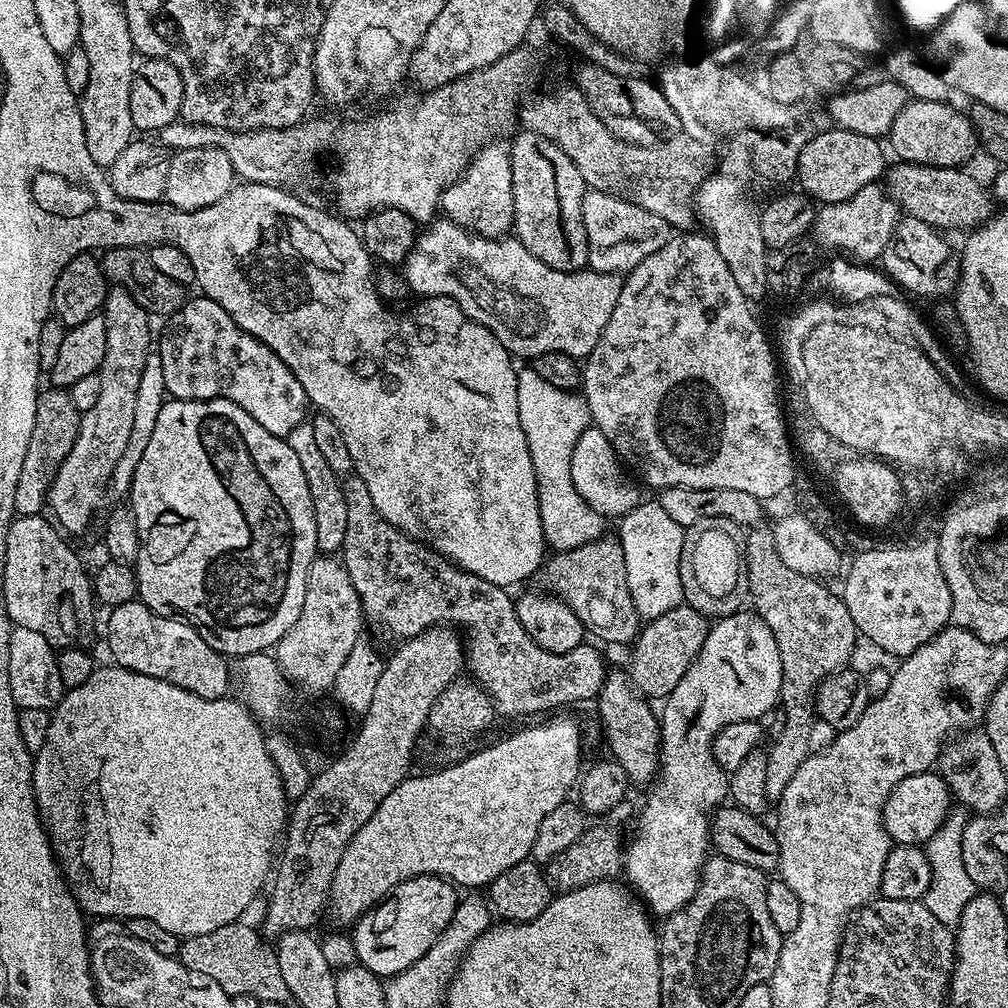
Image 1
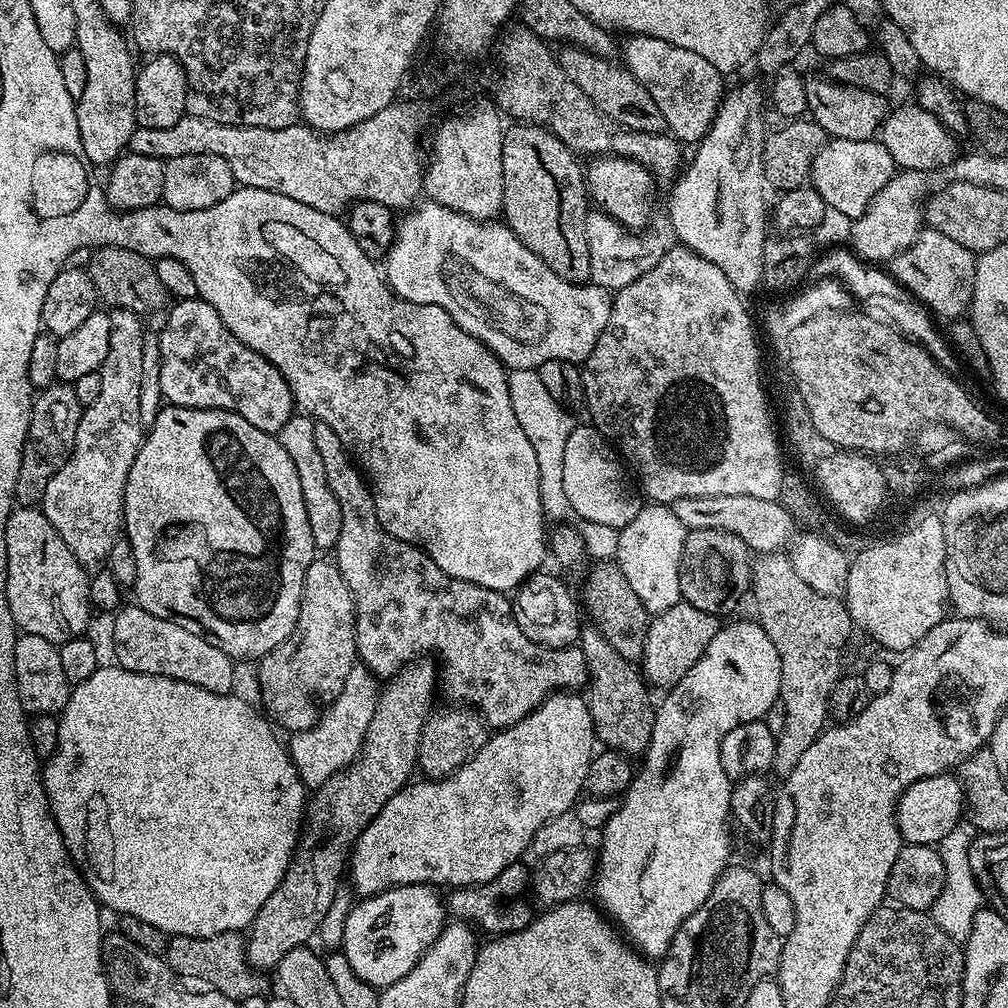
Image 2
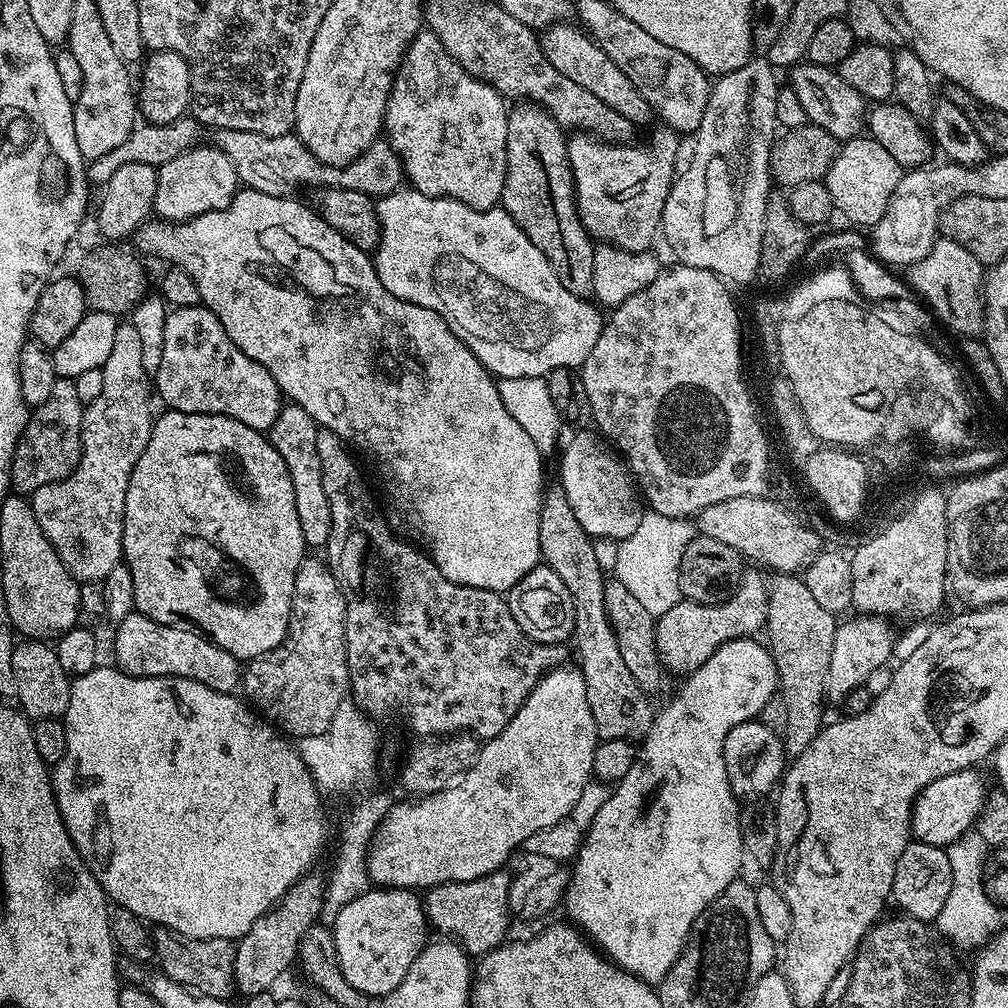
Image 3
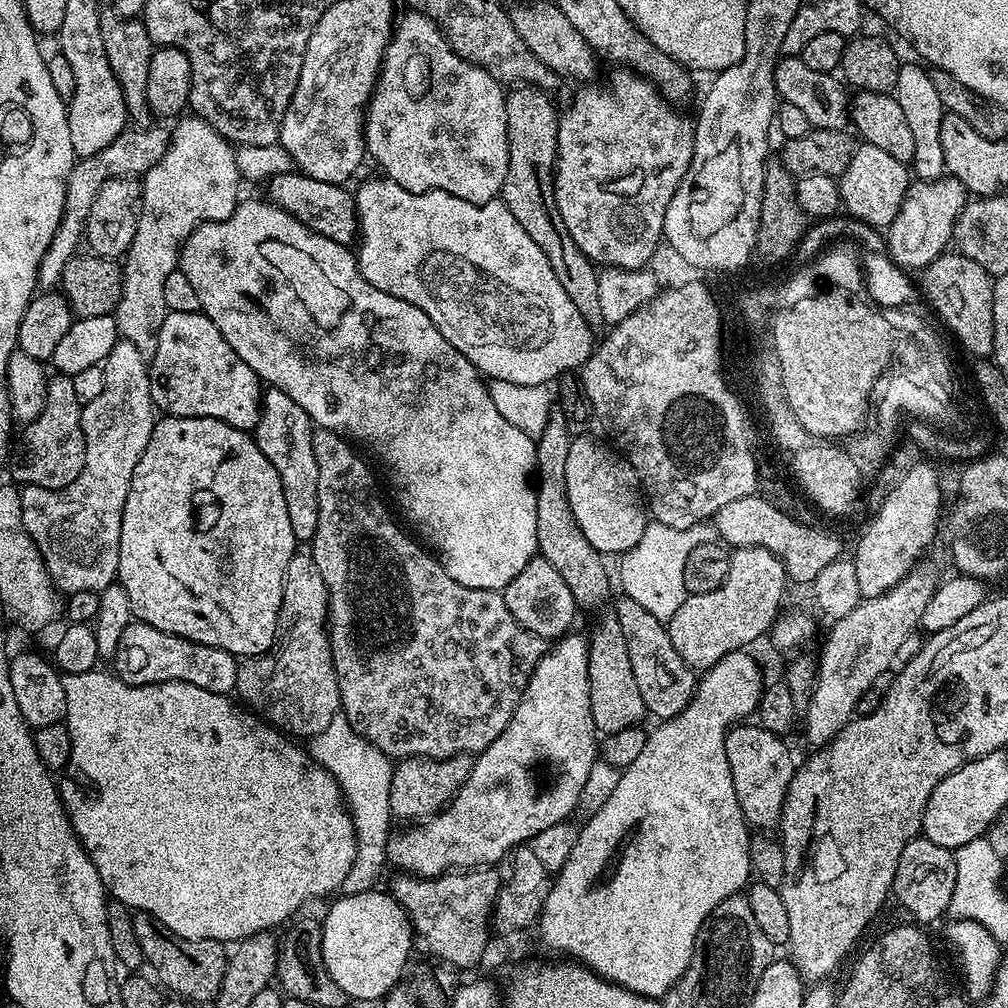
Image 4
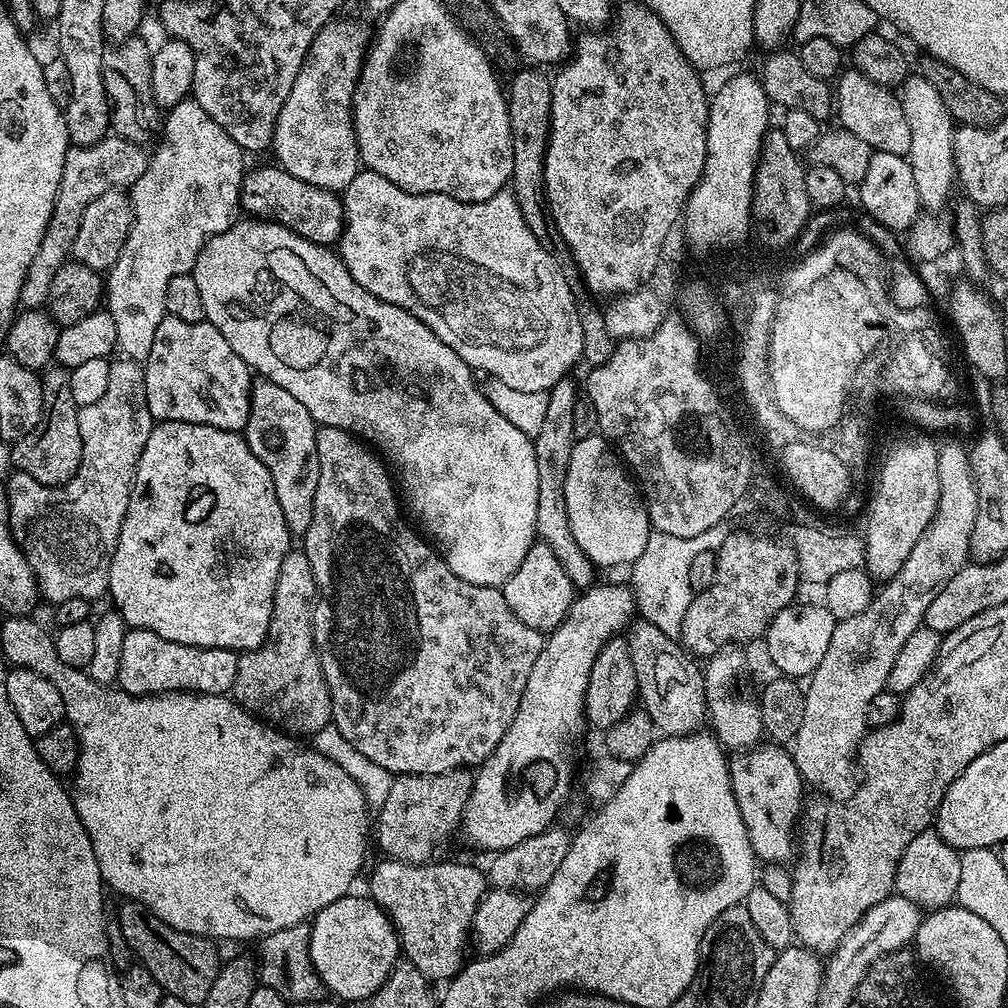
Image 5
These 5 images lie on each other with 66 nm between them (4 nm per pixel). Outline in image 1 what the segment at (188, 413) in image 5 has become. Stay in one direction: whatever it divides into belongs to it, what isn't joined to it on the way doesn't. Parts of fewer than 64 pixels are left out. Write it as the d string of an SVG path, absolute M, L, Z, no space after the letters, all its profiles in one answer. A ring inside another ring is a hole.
M203 294L197 297L197 300L188 298L180 310L167 317L165 324L168 325L165 326L164 333L161 336L159 333L158 336L160 365L162 374L166 377L168 396L174 400L229 400L242 406L242 410L246 410L254 422L266 426L270 434L288 437L294 426L305 423L310 412L302 382L294 378L290 366L286 366L286 362L282 362L282 358L270 350L270 346L258 342L258 338L246 334L246 330L237 326L234 318L230 318L230 314L226 314L218 302Z

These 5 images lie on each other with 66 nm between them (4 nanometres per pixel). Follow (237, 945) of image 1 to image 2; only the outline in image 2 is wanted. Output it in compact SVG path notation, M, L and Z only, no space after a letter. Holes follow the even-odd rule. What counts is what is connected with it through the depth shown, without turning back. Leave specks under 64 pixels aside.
M223 932L213 936L173 936L168 940L168 965L176 973L192 982L214 988L234 1001L251 996L262 996L269 991L267 975L261 974L248 963L246 940L240 932Z

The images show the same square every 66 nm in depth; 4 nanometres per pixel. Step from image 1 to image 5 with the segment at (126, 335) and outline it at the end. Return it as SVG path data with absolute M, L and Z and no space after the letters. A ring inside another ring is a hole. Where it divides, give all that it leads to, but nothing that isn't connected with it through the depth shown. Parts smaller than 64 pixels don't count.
M127 358L113 359L110 363L110 379L106 385L106 391L102 393L102 398L94 402L94 406L86 406L78 411L78 434L82 434L82 462L80 469L74 474L70 482L60 485L59 488L48 488L42 482L34 482L30 474L25 472L13 471L12 477L6 481L8 490L8 521L12 537L15 538L16 544L24 551L26 562L34 570L36 586L41 597L44 596L49 600L52 606L68 601L70 598L82 598L89 602L95 602L101 595L102 597L108 591L108 579L110 578L110 562L114 558L114 550L118 546L118 534L122 530L122 522L126 518L126 506L130 502L132 493L132 479L136 477L136 467L138 458L142 458L142 446L146 446L146 438L150 438L152 425L154 423L150 410L146 406L146 382L144 381L143 367L137 361Z

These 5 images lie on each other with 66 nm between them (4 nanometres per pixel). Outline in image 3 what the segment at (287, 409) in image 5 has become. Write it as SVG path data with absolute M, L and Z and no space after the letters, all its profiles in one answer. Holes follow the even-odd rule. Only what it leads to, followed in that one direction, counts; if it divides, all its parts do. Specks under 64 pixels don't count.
M291 402L280 409L278 418L270 429L270 439L274 450L282 454L286 470L290 470L290 482L294 482L294 506L298 506L298 522L302 522L302 538L309 549L323 549L332 529L330 502L326 502L326 490L322 486L322 461L318 459L318 425L302 406Z

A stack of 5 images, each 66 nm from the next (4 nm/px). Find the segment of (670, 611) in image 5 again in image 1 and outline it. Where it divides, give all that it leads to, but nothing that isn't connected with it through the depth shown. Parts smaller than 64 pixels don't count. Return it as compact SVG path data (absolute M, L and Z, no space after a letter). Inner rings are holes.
M658 502L637 504L635 510L623 517L619 524L618 539L626 558L626 578L641 618L650 621L658 618L658 614L666 614L666 610L674 610L683 604L680 559L684 529L670 518L670 514L666 514L666 510L662 510Z

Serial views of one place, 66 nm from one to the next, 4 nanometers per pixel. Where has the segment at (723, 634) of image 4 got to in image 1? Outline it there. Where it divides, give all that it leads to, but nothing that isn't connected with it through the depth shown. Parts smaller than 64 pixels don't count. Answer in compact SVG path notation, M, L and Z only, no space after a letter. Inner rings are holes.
M680 604L674 610L666 610L666 614L658 614L658 618L647 621L641 627L640 635L631 645L632 668L630 679L632 687L645 698L660 696L666 698L682 682L682 674L690 670L697 654L702 650L702 642L706 642L709 617L703 616L698 610Z

